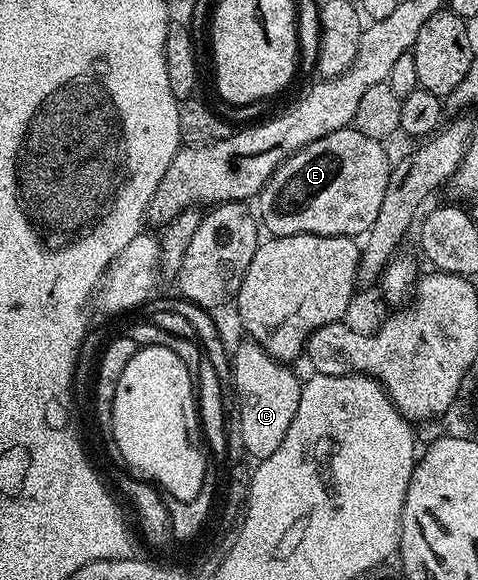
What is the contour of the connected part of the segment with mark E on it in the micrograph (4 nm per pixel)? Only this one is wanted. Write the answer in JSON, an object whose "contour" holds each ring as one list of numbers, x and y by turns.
{"contour":[[354,127,340,129,323,139,315,139,298,153,293,153,273,174,259,194,261,213,259,221,266,234,275,237,287,235,319,235,320,237,360,238,369,232,369,228,379,216,379,206,383,203,383,194,387,191,387,179,391,160,385,154,386,146,380,141,368,138]]}

